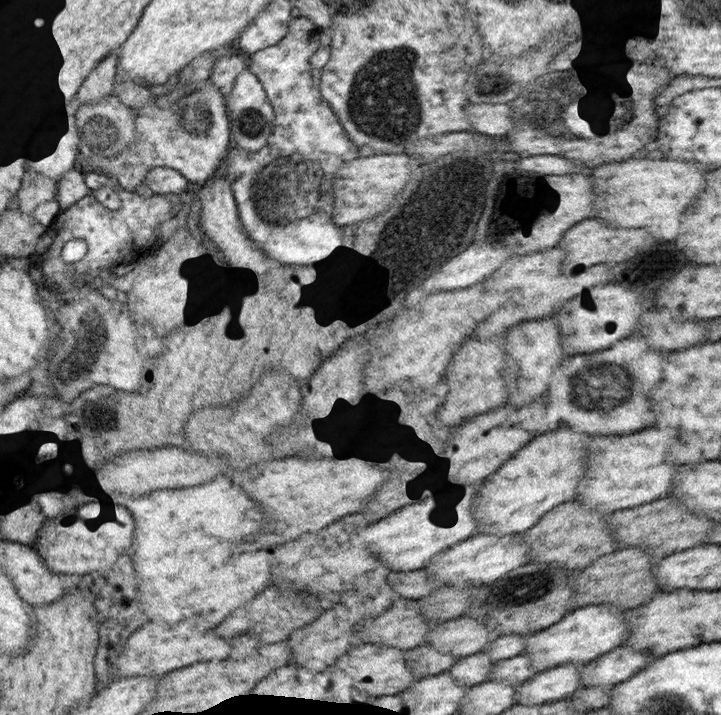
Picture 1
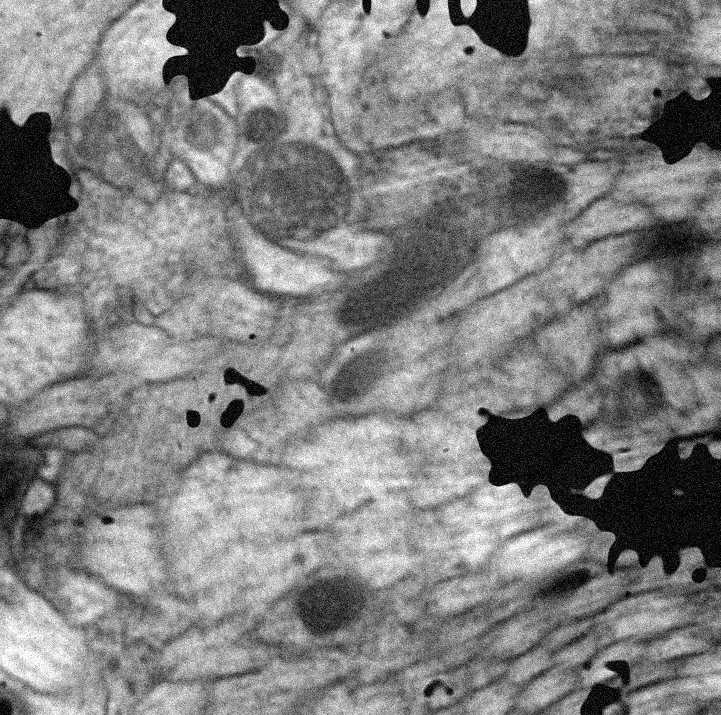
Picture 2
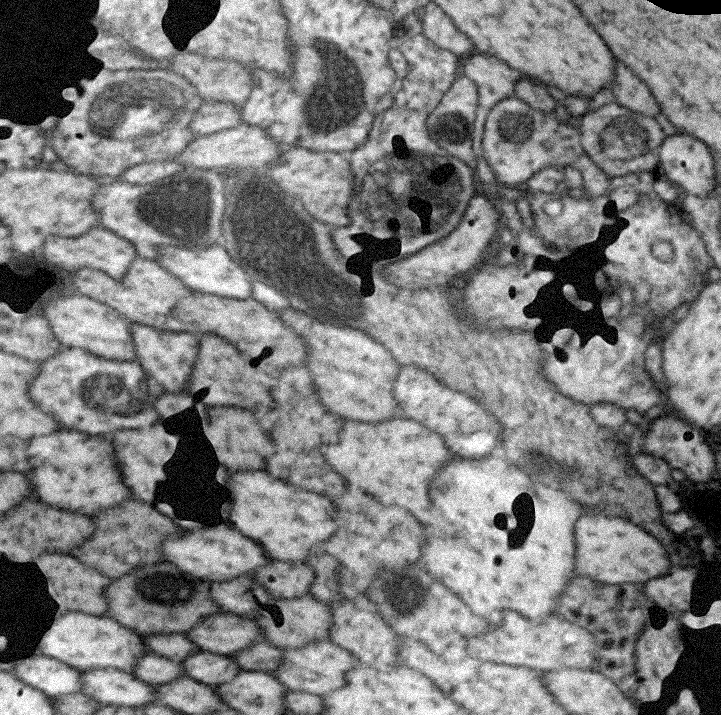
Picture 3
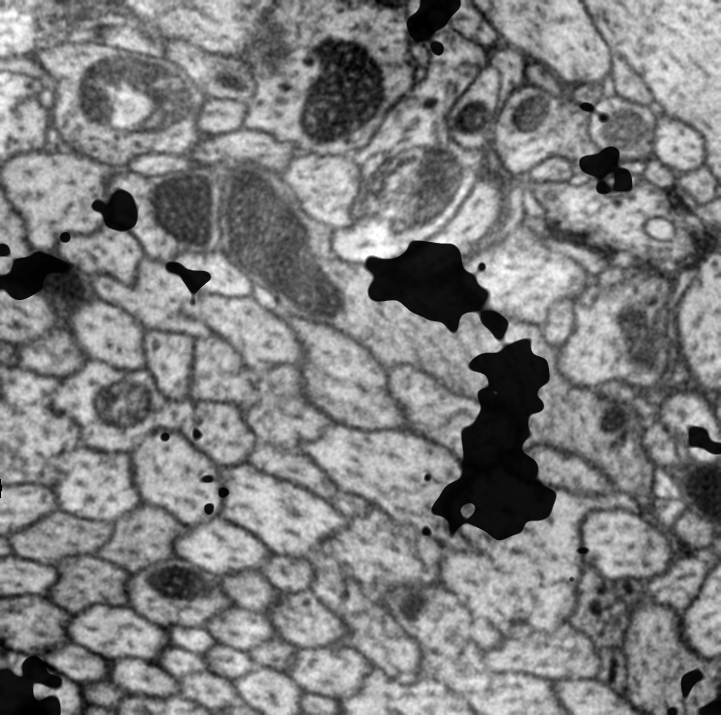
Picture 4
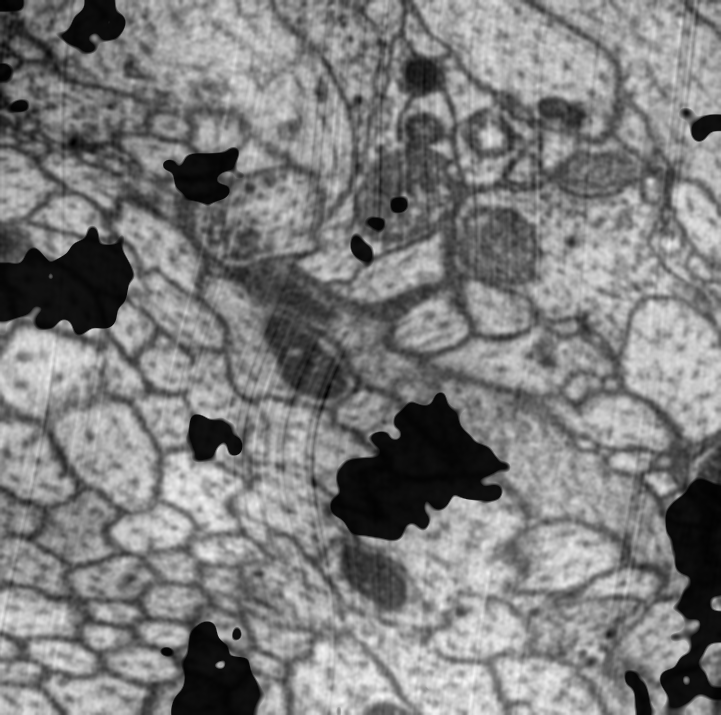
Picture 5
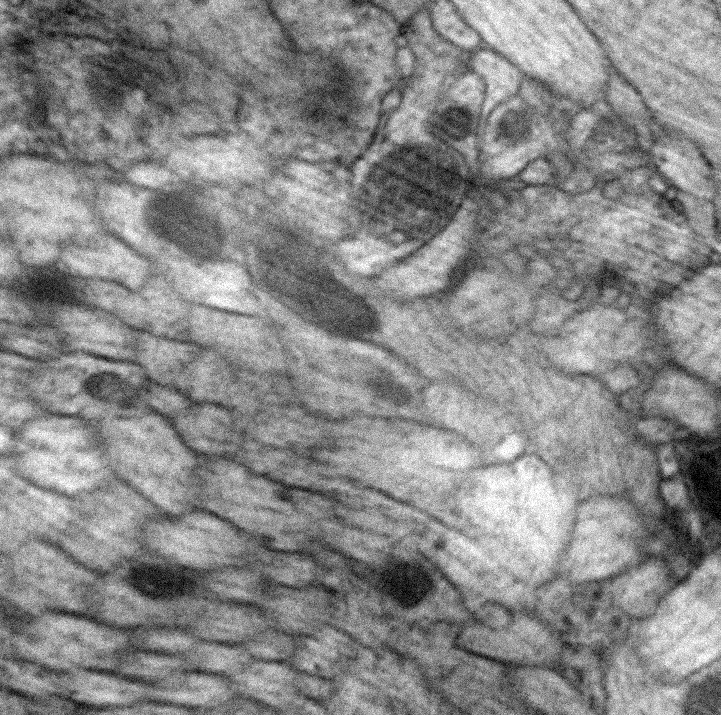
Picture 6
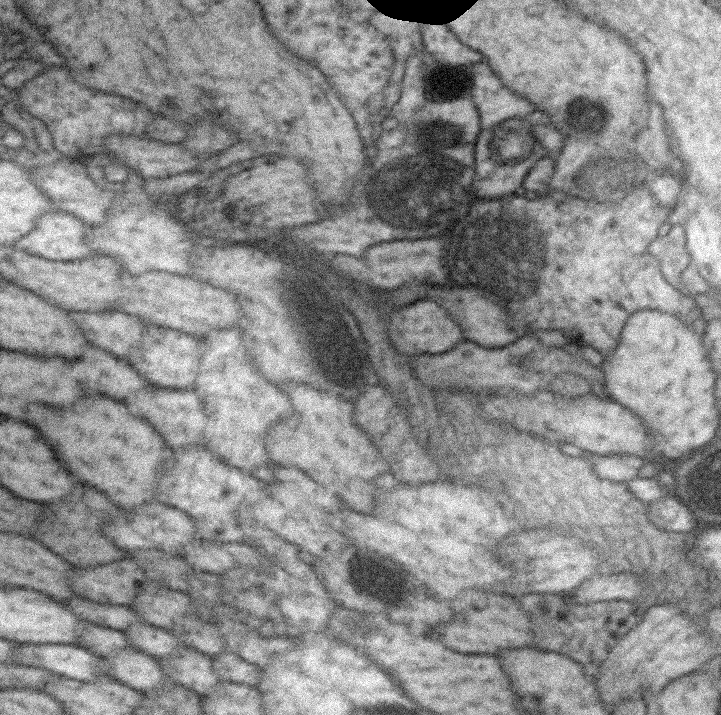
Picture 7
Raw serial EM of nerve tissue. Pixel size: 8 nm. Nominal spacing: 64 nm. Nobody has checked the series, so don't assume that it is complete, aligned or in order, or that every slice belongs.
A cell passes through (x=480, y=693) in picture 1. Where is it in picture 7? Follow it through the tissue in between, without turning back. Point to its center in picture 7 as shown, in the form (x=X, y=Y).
(x=139, y=671)

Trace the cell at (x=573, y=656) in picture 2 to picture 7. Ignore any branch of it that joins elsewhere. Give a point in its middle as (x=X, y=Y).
(x=98, y=641)

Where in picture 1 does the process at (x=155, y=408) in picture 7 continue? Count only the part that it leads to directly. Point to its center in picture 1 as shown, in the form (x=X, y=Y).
(x=473, y=453)

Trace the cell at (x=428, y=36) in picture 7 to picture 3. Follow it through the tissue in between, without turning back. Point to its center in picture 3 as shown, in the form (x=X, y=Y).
(x=435, y=23)

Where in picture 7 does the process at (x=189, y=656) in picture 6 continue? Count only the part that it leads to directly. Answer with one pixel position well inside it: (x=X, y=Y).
(x=157, y=642)

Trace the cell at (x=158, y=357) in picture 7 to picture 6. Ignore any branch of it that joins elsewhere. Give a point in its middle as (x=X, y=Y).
(x=197, y=381)

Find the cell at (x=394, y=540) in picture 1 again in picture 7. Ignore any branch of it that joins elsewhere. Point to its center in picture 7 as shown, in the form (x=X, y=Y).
(x=208, y=490)

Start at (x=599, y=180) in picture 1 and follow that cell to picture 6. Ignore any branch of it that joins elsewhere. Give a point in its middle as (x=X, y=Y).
(x=42, y=206)

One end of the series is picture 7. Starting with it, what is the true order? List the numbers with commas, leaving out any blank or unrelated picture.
7, 5, 2, 6, 3, 4, 1

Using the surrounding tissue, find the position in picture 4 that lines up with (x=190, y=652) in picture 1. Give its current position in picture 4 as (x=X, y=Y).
(x=534, y=663)

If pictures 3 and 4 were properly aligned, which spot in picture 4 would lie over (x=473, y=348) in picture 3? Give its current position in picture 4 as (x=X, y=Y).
(x=465, y=353)

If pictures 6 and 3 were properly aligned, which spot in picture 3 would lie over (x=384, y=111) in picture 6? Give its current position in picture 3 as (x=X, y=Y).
(x=379, y=110)

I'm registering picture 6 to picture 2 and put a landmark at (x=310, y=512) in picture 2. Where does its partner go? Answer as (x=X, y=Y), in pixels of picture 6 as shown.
(x=439, y=504)

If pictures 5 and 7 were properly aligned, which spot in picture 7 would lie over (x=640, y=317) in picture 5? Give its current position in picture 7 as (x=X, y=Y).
(x=633, y=327)

